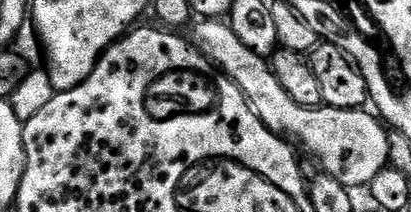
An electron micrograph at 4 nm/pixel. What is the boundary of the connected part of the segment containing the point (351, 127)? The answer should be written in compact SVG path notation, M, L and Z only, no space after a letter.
M202 18L197 23L193 25L194 47L242 91L251 110L258 115L260 122L264 122L264 126L268 126L268 130L295 145L303 144L318 159L325 175L342 183L346 189L365 189L376 174L388 167L390 132L377 115L369 116L369 111L357 108L340 110L300 106L300 102L295 102L288 95L288 90L280 86L276 74L270 71L269 59L250 50L225 19Z

